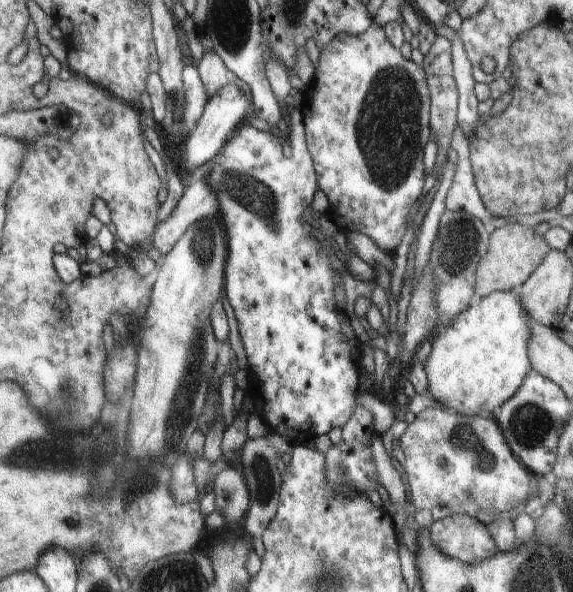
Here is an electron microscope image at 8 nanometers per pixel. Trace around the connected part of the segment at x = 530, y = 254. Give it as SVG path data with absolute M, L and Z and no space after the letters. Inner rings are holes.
M510 222L502 228L496 228L490 234L488 252L480 258L476 268L476 284L474 284L476 298L480 300L492 292L514 292L518 286L522 286L528 280L528 276L540 266L540 262L550 250L552 248L546 244L544 236L530 226Z

